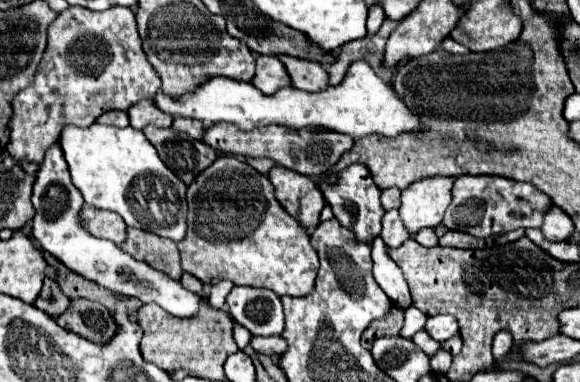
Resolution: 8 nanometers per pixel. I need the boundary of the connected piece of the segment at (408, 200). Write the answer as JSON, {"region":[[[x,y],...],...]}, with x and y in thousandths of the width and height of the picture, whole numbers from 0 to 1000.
{"region":[[[734,463],[693,500],[690,568],[714,615],[731,594],[755,594],[779,526],[779,463]]]}

